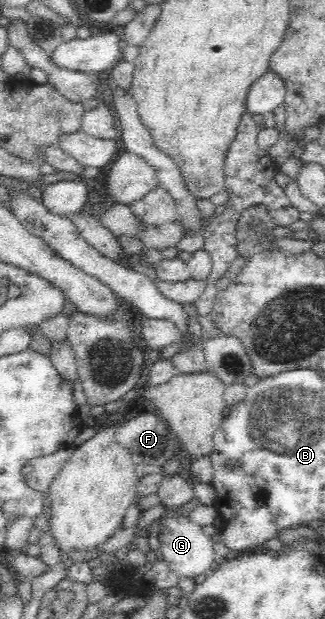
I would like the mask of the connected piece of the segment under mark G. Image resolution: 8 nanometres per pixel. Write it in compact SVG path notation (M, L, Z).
M182 514L180 516L168 516L161 522L164 528L160 534L160 549L157 556L166 561L170 570L176 572L181 578L192 579L211 572L216 553L211 538L203 534L201 527L190 522Z

